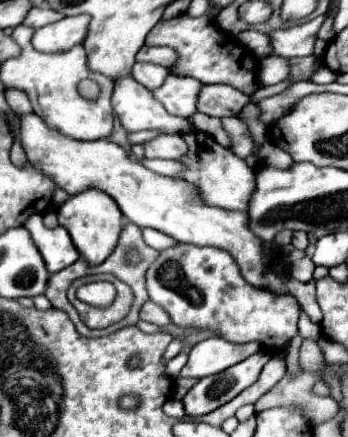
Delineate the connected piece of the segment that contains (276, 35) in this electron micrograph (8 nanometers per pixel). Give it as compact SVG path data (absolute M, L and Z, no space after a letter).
M325 16L309 20L299 26L273 30L271 32L273 54L277 54L277 56L311 56L315 40L317 40L317 32L319 32L323 20L325 20Z

